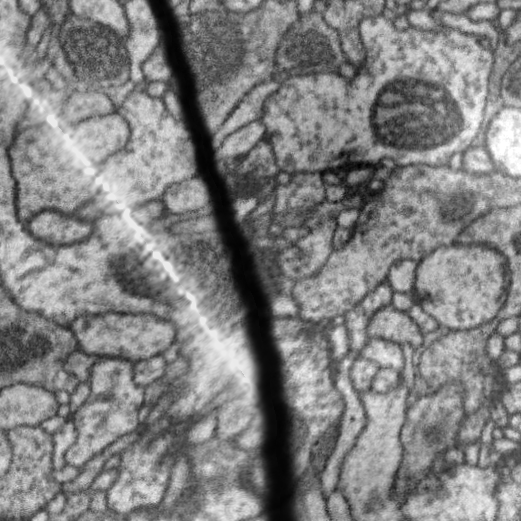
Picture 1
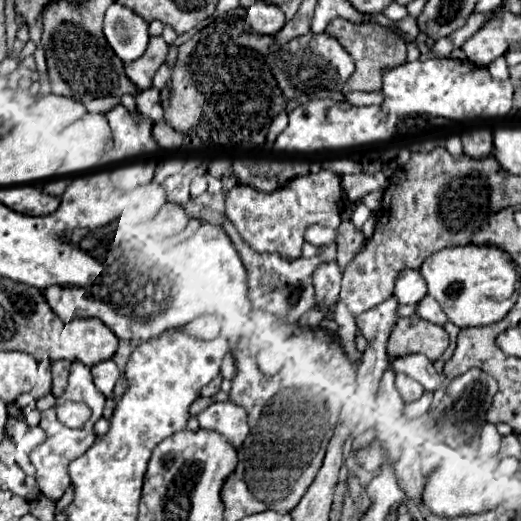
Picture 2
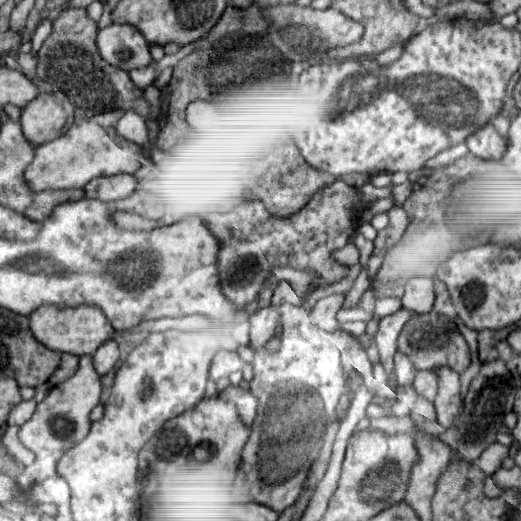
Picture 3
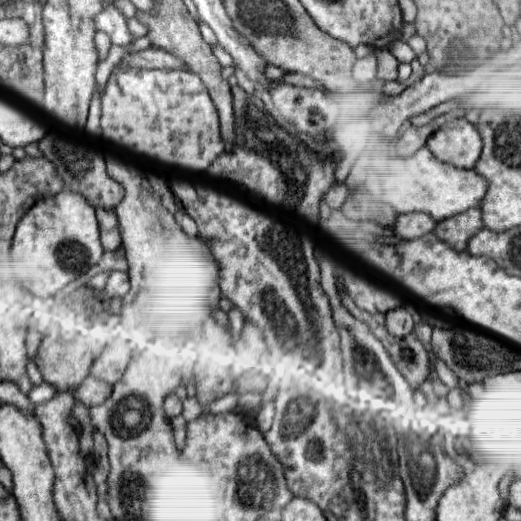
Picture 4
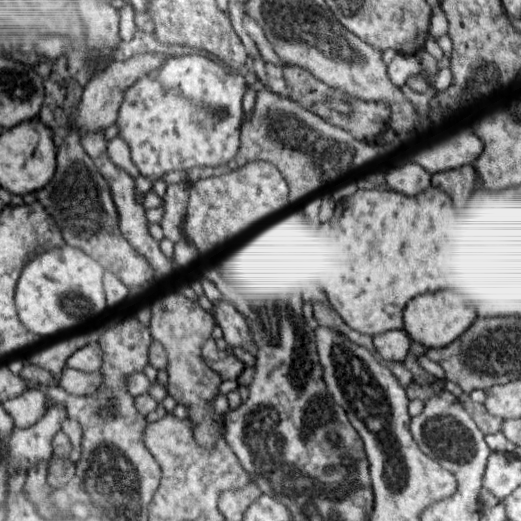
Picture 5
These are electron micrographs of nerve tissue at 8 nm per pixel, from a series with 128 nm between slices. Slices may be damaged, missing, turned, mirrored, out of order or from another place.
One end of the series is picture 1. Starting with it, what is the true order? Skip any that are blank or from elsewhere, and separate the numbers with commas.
1, 2, 3, 5, 4

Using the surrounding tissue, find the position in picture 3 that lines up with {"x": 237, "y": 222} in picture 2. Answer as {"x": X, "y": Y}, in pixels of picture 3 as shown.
{"x": 255, "y": 232}

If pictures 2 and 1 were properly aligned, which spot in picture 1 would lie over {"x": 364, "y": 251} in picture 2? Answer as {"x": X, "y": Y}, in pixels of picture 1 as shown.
{"x": 350, "y": 250}

